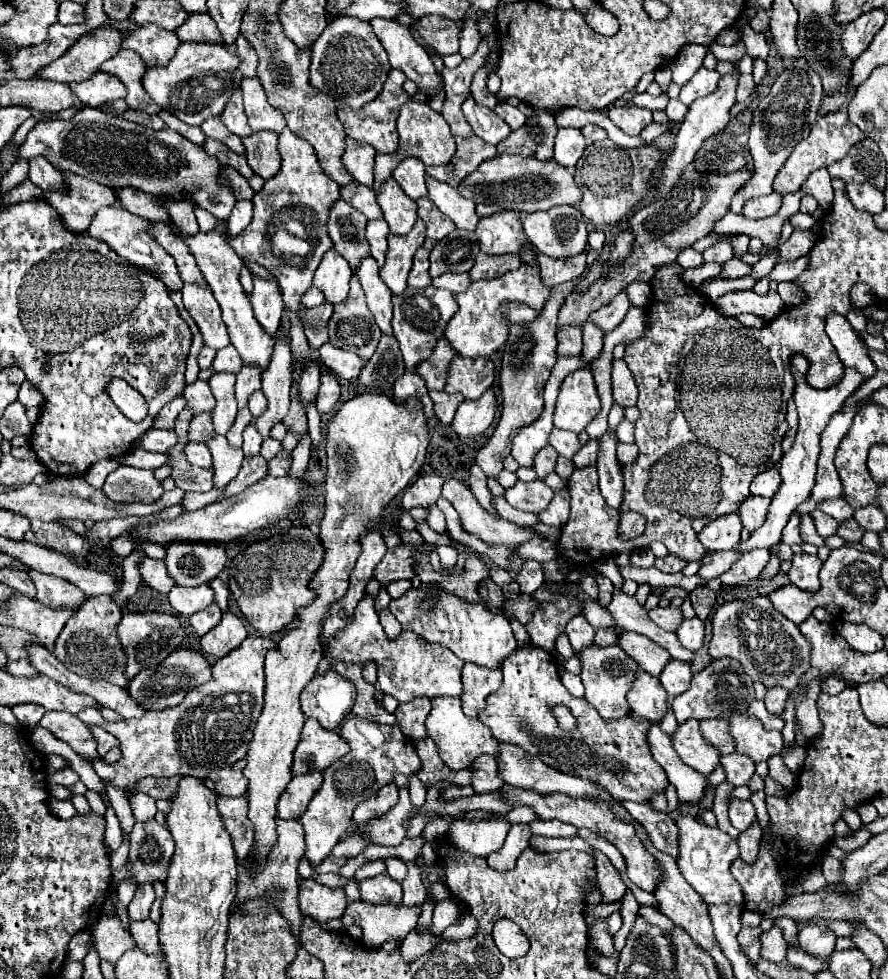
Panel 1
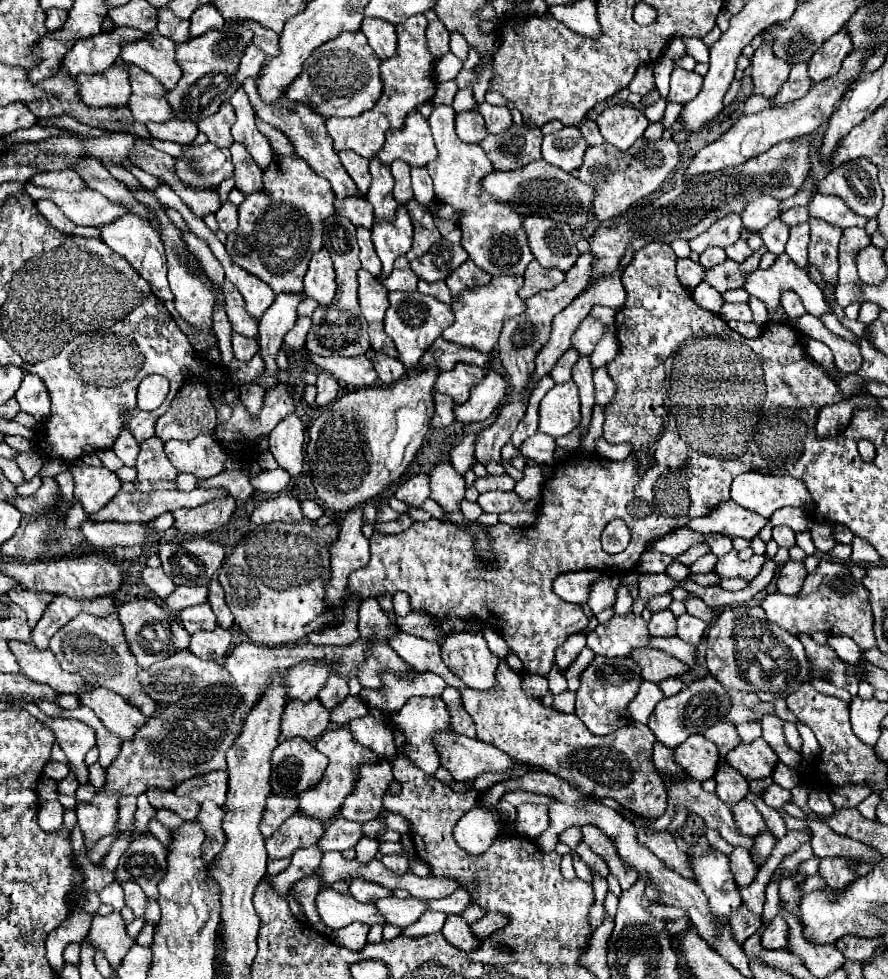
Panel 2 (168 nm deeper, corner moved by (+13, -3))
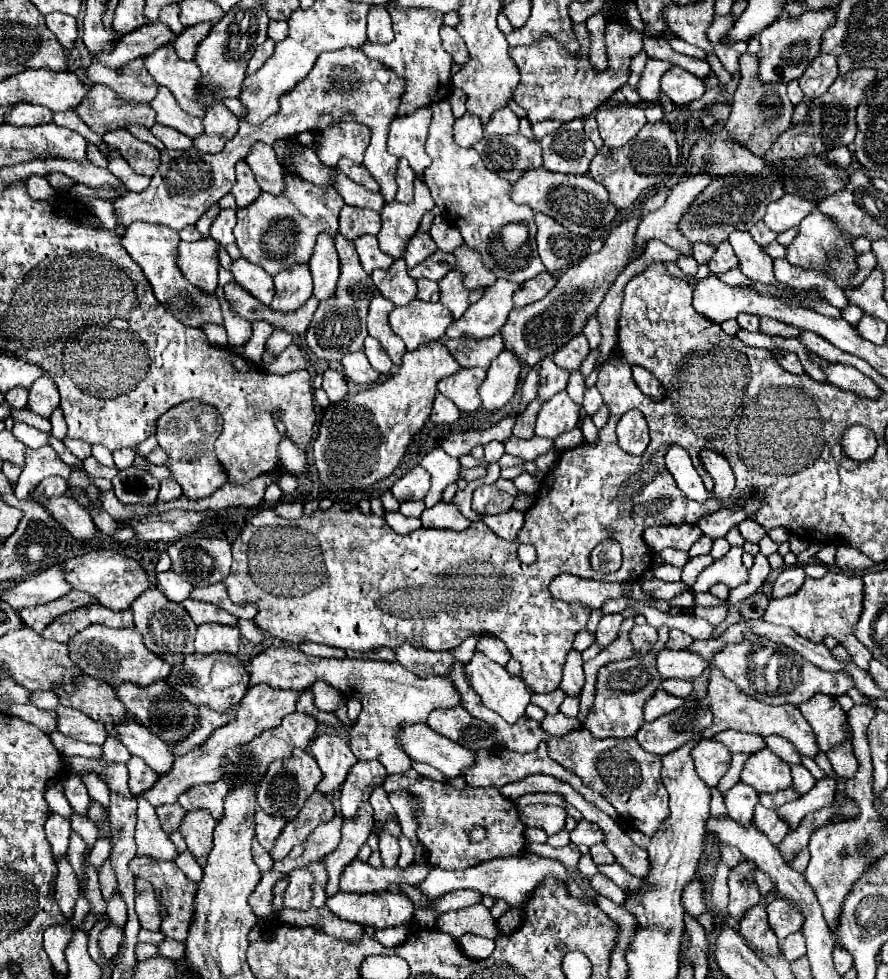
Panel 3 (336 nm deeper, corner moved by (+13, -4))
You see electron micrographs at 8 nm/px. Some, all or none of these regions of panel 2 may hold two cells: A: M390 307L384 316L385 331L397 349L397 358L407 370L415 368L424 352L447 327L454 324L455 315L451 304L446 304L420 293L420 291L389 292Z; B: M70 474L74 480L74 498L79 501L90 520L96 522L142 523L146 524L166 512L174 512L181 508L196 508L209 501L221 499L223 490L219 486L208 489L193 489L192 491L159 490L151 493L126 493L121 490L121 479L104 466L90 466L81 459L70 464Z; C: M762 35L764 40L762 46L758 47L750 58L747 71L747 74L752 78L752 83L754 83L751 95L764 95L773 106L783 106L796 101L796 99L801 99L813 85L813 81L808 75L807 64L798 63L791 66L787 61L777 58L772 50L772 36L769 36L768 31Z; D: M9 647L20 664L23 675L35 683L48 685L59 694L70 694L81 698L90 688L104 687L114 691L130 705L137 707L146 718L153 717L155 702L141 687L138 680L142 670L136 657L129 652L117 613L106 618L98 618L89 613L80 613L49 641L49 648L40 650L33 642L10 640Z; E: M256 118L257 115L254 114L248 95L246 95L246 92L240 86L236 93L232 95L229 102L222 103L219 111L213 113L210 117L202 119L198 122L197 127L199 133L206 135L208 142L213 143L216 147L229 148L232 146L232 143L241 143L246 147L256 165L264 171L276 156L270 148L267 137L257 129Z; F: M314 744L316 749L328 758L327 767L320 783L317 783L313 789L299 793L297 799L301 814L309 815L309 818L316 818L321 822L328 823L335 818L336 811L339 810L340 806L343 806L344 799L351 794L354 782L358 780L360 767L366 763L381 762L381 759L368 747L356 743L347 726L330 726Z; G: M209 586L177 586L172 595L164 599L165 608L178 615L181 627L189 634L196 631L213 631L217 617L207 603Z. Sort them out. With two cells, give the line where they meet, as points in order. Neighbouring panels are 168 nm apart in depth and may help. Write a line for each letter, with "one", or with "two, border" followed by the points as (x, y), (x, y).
A: one
B: two, border (120, 489), (99, 510), (88, 515)
C: two, border (791, 66), (787, 78), (770, 101)
D: two, border (49, 647), (56, 661), (66, 671), (78, 673), (91, 687)
E: two, border (229, 101), (235, 115), (235, 120), (230, 128), (230, 134), (234, 142)
F: one
G: two, border (206, 603), (187, 606), (178, 614)

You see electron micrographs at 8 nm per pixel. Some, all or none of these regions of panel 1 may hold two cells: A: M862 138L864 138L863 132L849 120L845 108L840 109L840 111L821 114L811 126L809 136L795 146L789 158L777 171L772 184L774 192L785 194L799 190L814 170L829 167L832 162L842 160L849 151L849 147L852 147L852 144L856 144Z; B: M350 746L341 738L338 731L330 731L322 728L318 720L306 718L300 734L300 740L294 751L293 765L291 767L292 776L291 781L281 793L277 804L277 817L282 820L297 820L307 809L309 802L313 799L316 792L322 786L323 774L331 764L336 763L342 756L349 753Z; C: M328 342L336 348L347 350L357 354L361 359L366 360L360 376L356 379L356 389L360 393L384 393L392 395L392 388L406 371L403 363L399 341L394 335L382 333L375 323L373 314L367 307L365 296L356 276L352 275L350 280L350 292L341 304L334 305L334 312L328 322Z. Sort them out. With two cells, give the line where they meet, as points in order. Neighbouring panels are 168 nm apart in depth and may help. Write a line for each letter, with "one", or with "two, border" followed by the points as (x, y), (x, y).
A: one
B: two, border (321, 771), (308, 770), (294, 775)
C: two, border (382, 333), (376, 347), (368, 361)

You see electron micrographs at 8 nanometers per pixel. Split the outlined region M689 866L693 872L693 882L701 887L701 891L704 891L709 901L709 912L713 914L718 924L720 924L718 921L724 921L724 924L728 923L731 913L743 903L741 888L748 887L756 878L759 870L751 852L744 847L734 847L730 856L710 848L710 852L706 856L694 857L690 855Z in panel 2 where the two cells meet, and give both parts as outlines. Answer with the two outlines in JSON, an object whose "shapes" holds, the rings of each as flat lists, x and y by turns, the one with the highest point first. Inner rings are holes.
{"shapes":[[[734,847,732,854,729,856,729,863,733,879,741,888,746,888,754,878,759,870,759,866,754,862,752,854,744,847]],[[710,848,706,856,689,856,693,882,701,887,709,901,709,912,716,923,728,923,731,913,742,904,741,887,733,879,729,856]]]}

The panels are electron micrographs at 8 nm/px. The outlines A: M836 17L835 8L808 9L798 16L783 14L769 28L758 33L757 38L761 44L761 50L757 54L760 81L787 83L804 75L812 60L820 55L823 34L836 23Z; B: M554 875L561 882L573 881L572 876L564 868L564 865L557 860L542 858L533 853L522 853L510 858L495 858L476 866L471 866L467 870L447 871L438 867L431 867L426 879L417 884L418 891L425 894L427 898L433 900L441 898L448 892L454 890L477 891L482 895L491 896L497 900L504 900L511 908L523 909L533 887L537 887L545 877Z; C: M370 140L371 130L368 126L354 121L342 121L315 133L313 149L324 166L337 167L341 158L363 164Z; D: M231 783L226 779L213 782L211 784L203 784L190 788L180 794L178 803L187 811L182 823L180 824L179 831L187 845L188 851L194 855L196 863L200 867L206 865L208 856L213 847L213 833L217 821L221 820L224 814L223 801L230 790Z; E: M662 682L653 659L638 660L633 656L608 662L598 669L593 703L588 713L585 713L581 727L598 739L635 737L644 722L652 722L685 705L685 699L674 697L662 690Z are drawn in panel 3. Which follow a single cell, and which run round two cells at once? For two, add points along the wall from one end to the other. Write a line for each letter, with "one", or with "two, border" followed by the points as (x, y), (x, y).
A: one
B: one
C: one
D: two, border (187, 812), (202, 808), (207, 810), (217, 820)
E: two, border (659, 686), (643, 704), (642, 717), (645, 721)

